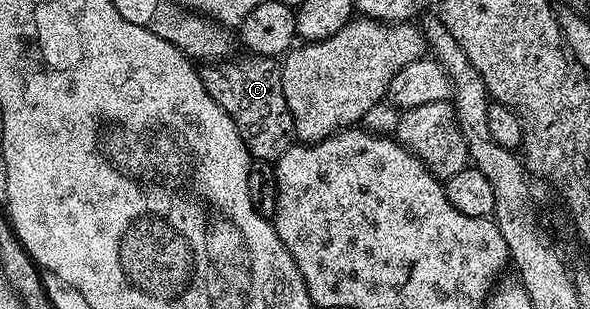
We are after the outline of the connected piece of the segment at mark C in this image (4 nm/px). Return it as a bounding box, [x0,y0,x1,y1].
[201,56,295,163]

